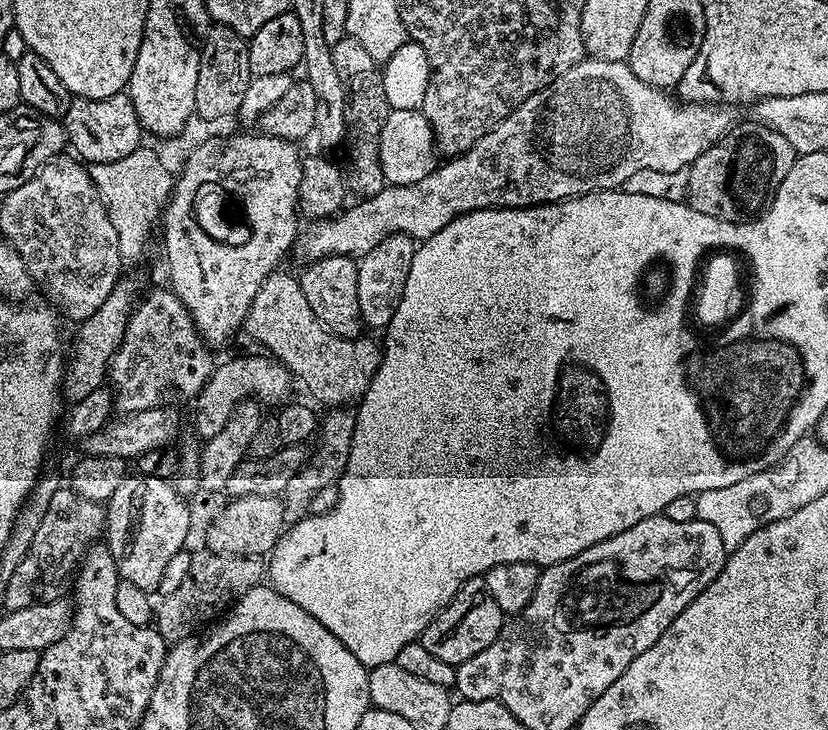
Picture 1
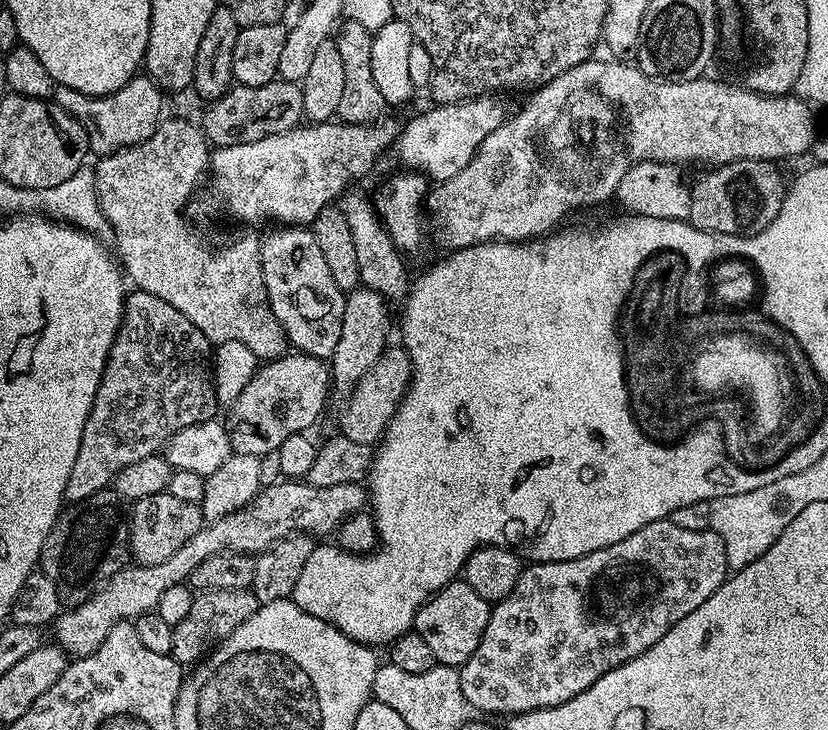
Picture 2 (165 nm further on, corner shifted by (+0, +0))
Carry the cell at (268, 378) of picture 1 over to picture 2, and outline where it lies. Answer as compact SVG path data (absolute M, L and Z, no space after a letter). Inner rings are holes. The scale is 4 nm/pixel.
M299 350L281 354L277 360L269 360L257 367L255 375L238 394L234 411L248 424L260 428L260 436L273 449L280 448L290 434L308 432L316 419L330 404L329 365L319 356L309 356Z

